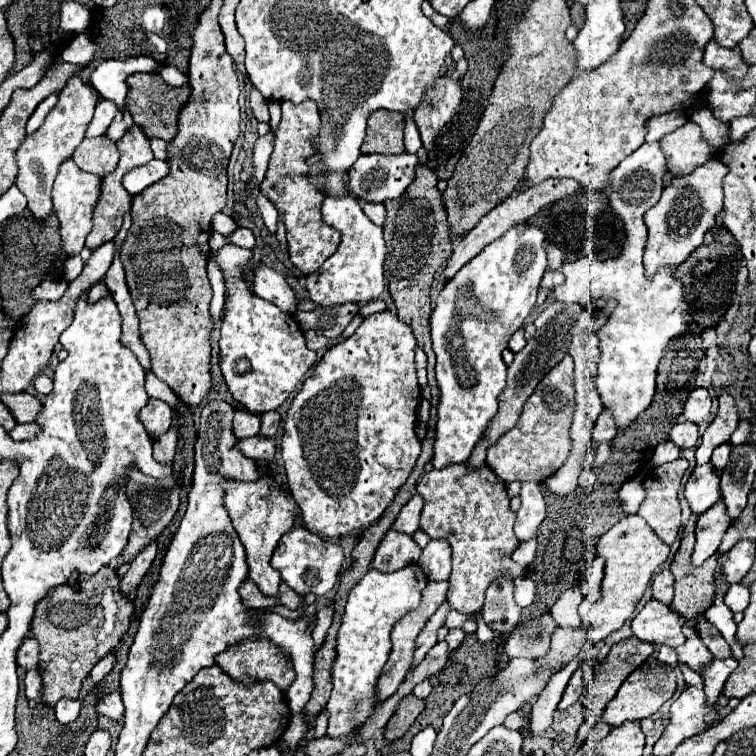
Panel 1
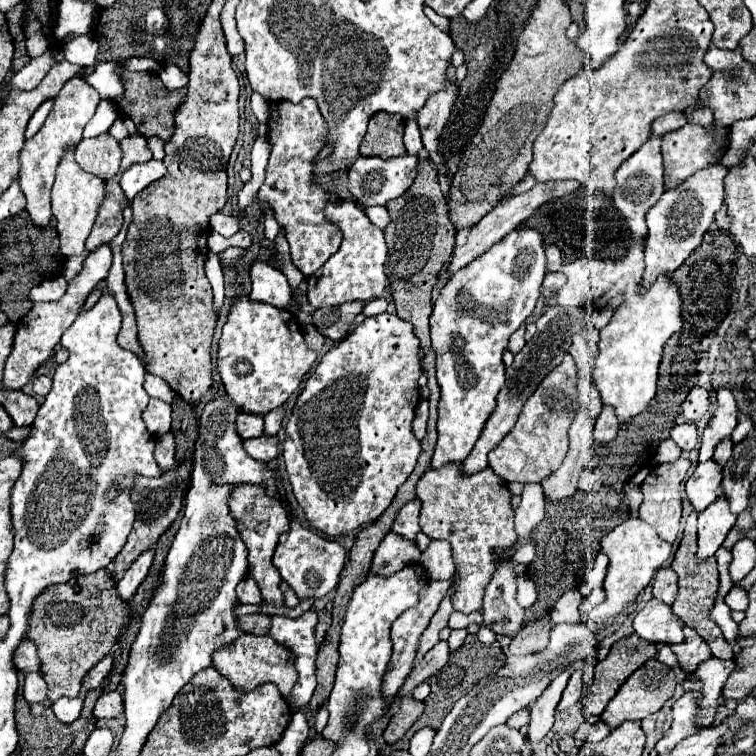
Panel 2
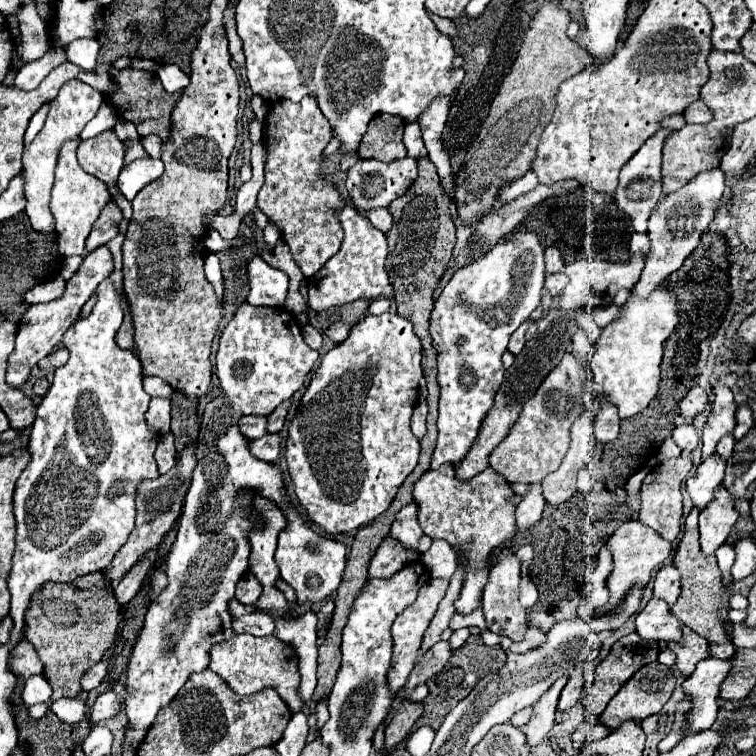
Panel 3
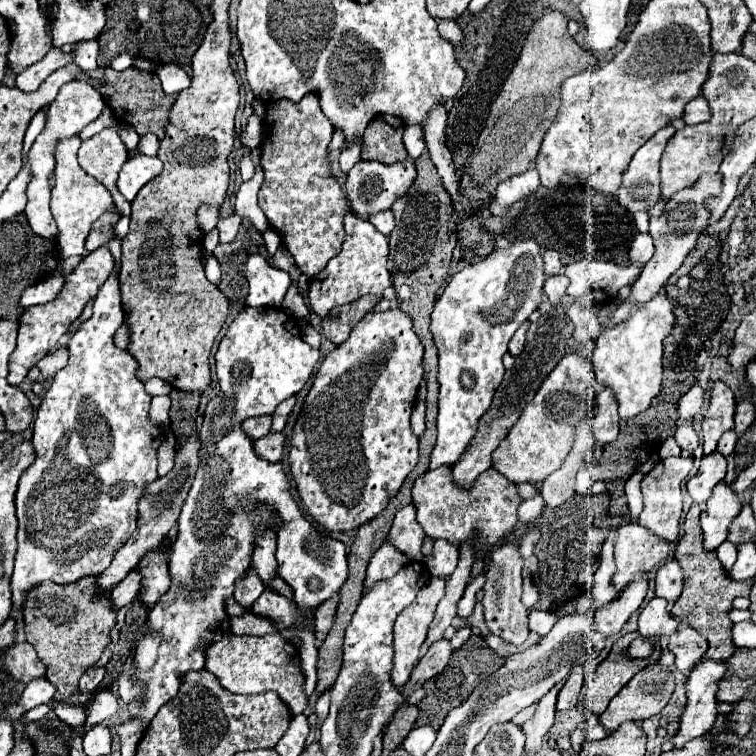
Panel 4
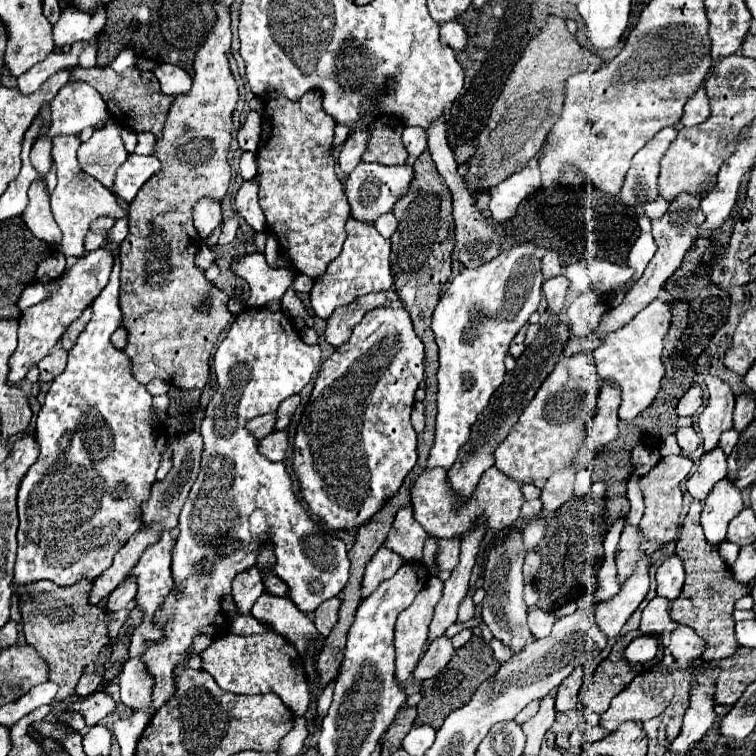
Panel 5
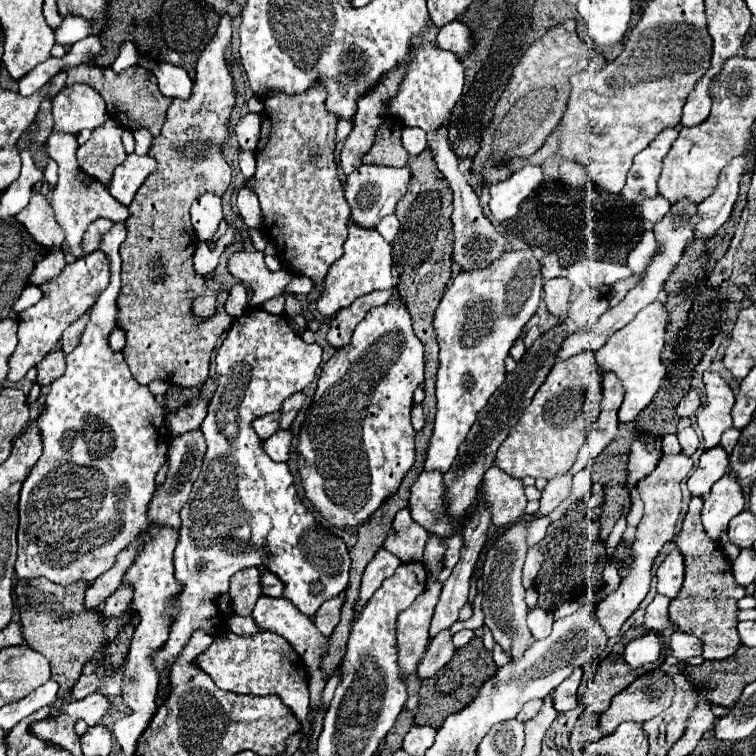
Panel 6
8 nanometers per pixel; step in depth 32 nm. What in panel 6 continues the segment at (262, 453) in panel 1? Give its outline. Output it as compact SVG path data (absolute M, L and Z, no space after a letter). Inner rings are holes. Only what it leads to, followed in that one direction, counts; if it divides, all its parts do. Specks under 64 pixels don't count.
M278 430L278 434L274 434L272 438L268 438L264 442L264 450L268 452L268 456L274 462L288 462L290 458L290 448L292 448L292 430Z

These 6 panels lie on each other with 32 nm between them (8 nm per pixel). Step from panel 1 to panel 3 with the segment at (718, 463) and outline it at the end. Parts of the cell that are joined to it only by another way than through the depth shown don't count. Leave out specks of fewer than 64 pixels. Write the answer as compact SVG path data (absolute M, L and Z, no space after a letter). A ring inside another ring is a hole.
M726 434L720 442L718 442L718 446L716 446L716 454L718 456L722 456L722 458L728 458L730 454L732 454L732 448L734 448L734 436L732 434Z

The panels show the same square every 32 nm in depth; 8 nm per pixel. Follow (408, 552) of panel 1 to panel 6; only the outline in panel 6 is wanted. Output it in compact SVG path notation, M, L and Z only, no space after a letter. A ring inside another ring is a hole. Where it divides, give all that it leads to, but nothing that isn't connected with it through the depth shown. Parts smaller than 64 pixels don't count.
M380 548L376 552L376 556L372 558L372 562L366 566L366 572L362 576L362 586L360 586L360 594L358 600L354 604L354 620L360 616L362 608L368 604L368 600L372 598L372 594L380 588L382 580L386 580L388 576L394 574L394 570L400 566L400 558L394 558L394 554L386 552L384 548Z

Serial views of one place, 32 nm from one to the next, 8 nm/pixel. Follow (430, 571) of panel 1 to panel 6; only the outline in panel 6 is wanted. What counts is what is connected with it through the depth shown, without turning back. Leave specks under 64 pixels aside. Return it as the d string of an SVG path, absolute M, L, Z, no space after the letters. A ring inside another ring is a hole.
M462 532L446 538L446 568L454 568L460 560L460 548L462 548Z

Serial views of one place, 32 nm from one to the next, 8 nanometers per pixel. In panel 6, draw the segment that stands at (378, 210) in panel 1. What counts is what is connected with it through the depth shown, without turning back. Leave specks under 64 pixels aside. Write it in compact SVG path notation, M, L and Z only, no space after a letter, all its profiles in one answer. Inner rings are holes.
M390 214L390 216L382 218L382 222L378 224L376 230L386 238L386 242L394 244L396 236L398 236L398 230L400 230L400 222L398 222L398 218L394 214Z

